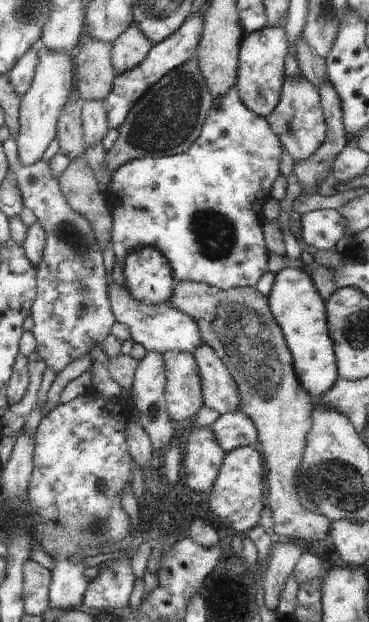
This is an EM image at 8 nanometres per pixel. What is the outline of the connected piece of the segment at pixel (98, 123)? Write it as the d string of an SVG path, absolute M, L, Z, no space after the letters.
M83 100L83 117L87 148L104 142L110 132L110 118L104 100Z

